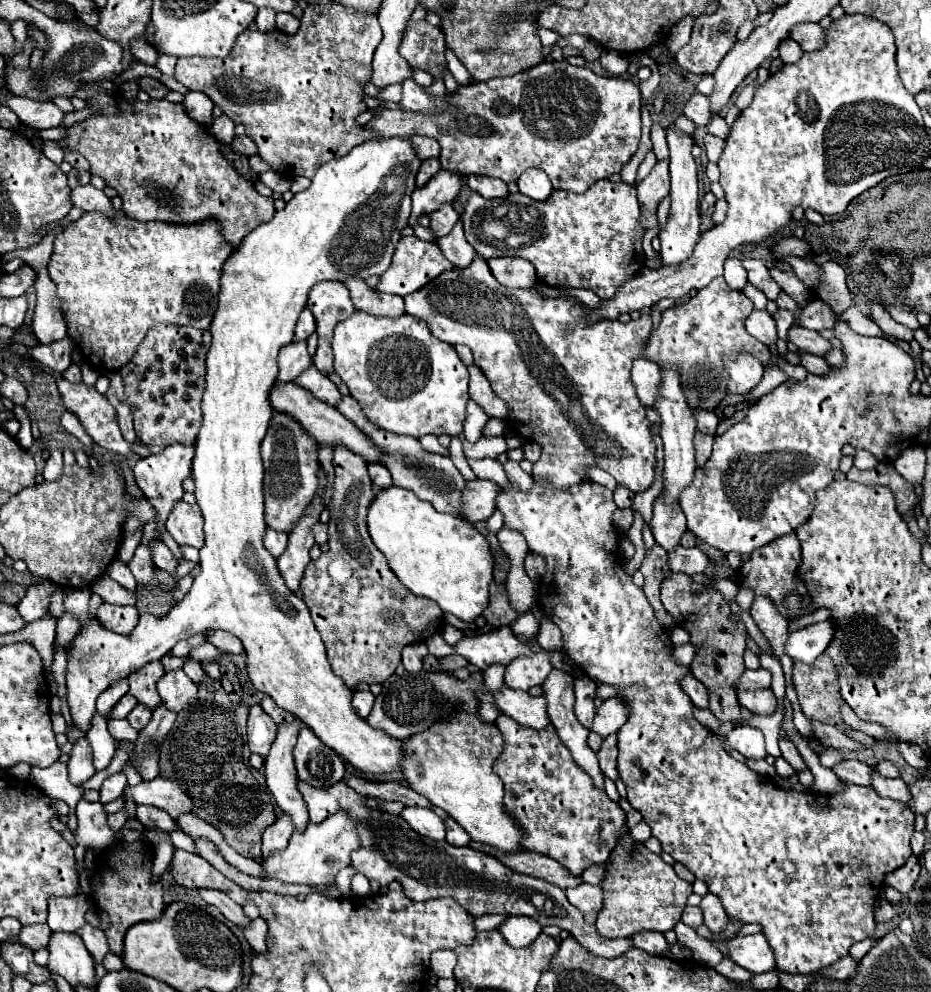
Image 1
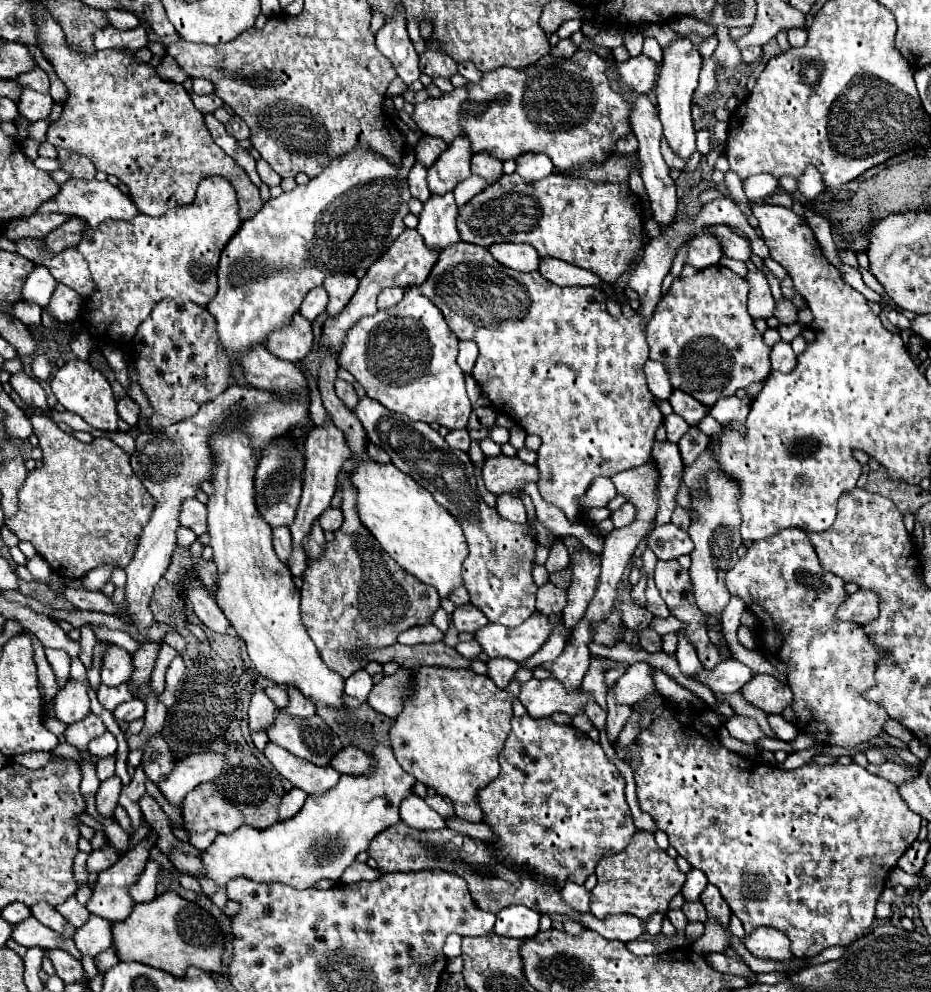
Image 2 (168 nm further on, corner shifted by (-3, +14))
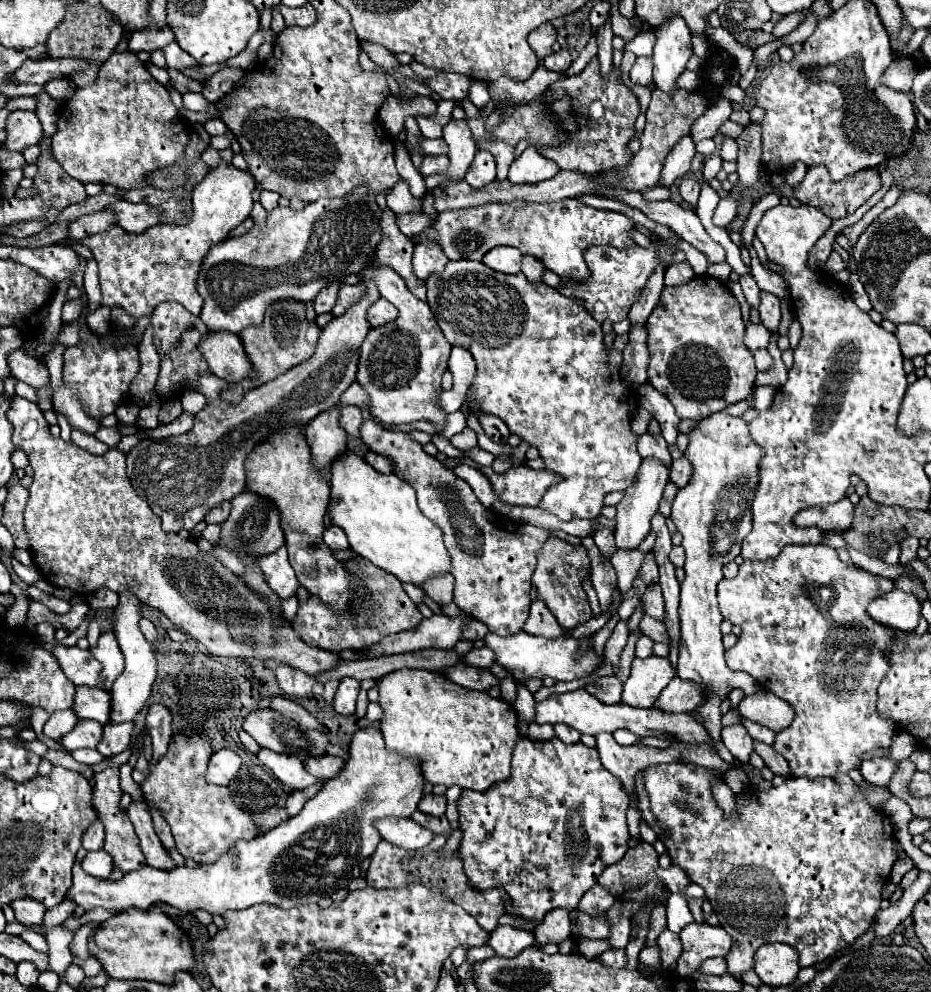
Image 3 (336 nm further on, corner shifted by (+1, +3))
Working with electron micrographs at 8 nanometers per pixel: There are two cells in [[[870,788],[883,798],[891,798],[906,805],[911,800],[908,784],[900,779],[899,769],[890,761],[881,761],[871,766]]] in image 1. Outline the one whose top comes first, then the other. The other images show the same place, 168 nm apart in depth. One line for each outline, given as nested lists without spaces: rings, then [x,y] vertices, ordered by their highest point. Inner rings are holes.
[[[881,761],[876,764],[876,769],[879,774],[883,777],[887,778],[900,778],[900,772],[899,769],[897,769],[897,766],[893,764],[890,761]]]
[[[871,766],[871,785],[879,796],[891,798],[891,800],[904,802],[908,805],[911,794],[908,784],[900,778],[887,778],[877,772],[876,766]]]

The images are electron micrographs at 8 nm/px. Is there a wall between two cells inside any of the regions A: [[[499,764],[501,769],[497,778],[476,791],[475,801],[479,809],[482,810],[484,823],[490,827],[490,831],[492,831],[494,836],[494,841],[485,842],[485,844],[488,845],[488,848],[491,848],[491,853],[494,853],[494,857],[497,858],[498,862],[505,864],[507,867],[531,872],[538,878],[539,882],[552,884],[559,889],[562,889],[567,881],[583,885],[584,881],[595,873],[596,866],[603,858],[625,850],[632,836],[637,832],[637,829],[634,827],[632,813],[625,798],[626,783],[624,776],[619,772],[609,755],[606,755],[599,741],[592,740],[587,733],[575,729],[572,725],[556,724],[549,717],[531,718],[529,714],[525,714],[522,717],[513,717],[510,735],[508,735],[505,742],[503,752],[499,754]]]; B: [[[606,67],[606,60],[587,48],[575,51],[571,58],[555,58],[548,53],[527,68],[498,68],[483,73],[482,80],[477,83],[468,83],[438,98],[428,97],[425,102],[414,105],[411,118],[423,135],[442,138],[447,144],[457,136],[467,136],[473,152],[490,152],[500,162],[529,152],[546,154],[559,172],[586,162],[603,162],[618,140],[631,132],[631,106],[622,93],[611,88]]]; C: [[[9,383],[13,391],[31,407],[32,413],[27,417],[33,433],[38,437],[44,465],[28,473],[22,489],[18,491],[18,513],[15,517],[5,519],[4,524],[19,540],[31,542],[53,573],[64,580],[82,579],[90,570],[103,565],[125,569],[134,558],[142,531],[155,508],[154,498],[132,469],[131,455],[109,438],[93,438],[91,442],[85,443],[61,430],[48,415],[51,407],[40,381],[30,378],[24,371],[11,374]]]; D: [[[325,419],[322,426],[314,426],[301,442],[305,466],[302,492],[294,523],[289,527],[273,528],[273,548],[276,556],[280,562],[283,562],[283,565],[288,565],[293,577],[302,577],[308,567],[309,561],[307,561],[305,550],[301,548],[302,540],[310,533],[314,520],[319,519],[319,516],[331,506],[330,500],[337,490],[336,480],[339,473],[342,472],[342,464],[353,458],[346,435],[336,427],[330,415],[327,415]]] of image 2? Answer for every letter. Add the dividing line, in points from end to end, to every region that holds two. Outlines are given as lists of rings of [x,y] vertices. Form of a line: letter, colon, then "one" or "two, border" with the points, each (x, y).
A: one
B: one
C: one
D: two, border (289, 527), (292, 549), (288, 558), (288, 564)

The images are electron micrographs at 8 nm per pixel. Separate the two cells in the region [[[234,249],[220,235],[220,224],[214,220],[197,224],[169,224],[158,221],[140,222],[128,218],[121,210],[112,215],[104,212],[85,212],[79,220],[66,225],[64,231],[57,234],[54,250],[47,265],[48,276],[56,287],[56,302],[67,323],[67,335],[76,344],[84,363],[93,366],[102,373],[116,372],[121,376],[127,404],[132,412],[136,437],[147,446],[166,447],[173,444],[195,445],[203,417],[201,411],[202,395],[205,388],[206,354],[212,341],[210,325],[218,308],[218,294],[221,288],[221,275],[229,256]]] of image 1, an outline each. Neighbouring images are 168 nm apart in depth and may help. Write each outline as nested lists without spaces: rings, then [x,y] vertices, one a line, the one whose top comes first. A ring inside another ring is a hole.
[[[114,210],[112,215],[91,211],[57,234],[47,271],[55,283],[56,302],[67,323],[67,335],[76,344],[84,363],[102,373],[116,372],[133,358],[150,328],[173,325],[210,331],[218,308],[223,268],[233,252],[233,247],[220,235],[220,224],[214,220],[180,225],[140,222],[128,218],[121,210]]]
[[[155,326],[148,330],[129,363],[118,370],[126,401],[132,412],[136,437],[140,438],[142,444],[160,447],[173,444],[195,445],[203,421],[200,407],[205,388],[206,354],[211,341],[210,331],[198,330],[190,326]]]

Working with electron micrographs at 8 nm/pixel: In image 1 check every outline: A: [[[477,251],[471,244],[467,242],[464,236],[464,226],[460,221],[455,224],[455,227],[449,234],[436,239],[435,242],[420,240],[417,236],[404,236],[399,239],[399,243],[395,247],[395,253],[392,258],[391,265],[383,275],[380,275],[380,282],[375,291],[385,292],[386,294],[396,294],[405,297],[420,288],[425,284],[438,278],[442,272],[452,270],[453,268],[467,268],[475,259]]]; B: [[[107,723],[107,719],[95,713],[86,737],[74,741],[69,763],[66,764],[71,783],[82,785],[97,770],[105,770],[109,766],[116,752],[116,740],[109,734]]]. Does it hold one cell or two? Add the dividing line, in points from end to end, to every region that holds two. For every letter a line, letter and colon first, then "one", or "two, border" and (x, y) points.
A: two, border (436, 241), (442, 253), (455, 267)
B: two, border (86, 737), (92, 751), (92, 765), (96, 770)

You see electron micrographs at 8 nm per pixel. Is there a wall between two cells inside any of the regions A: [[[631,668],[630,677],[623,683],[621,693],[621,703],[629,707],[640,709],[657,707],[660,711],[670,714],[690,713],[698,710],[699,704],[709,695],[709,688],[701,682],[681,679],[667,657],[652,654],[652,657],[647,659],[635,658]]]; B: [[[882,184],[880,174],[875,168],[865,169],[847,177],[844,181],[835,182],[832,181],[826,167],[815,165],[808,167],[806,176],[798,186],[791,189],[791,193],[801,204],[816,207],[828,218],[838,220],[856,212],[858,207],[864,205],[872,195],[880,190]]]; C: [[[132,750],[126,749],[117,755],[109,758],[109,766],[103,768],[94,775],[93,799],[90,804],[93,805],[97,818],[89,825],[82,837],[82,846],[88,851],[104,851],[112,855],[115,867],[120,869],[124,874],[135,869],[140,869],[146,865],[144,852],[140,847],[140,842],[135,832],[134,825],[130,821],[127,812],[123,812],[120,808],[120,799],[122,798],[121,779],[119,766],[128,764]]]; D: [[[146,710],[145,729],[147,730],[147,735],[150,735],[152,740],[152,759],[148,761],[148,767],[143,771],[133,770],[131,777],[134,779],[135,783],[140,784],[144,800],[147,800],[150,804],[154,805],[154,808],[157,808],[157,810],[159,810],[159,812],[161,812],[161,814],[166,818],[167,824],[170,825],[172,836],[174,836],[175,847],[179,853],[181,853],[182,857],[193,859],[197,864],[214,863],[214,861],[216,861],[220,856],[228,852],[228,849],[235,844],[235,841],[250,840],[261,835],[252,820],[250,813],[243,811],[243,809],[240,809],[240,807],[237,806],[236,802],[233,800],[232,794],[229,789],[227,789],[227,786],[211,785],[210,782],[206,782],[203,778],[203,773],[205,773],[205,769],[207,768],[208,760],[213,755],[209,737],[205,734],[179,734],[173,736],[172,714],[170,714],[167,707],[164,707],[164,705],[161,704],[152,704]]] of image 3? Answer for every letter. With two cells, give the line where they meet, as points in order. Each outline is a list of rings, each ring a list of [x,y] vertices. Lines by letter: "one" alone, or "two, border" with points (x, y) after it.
A: two, border (676, 673), (659, 693), (653, 703), (654, 706)
B: one
C: two, border (97, 816), (103, 825), (103, 847)
D: two, border (173, 736), (169, 740), (167, 750), (155, 763), (141, 784)

